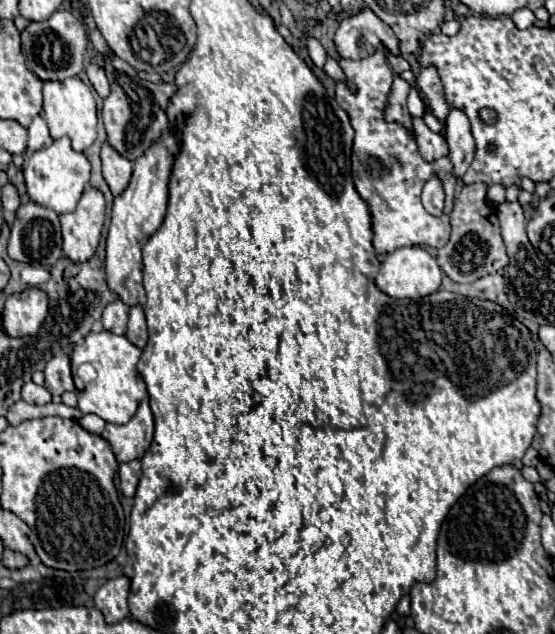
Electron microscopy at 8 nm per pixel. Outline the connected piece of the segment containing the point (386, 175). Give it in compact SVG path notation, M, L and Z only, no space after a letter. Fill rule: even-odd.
M380 46L378 52L374 52L374 56L368 56L364 60L338 60L342 70L346 72L348 80L352 80L358 86L358 94L352 94L342 82L336 84L336 102L340 104L342 110L346 110L346 114L350 116L350 124L354 128L354 148L352 148L352 180L356 186L356 192L360 194L360 198L368 204L370 208L370 216L372 216L372 244L374 244L374 252L376 254L388 254L394 252L398 248L404 246L432 246L432 248L440 248L446 244L446 240L450 238L450 212L452 212L452 200L454 200L454 186L456 180L452 176L452 168L450 168L450 160L444 156L436 162L424 162L418 146L416 146L416 136L414 132L402 128L400 124L388 124L382 116L382 108L386 106L386 92L390 92L390 84L392 84L392 72L386 64L386 46ZM438 176L444 192L446 192L446 204L444 204L444 214L442 216L432 216L424 210L422 202L420 202L420 194L422 188L426 184L428 178Z

